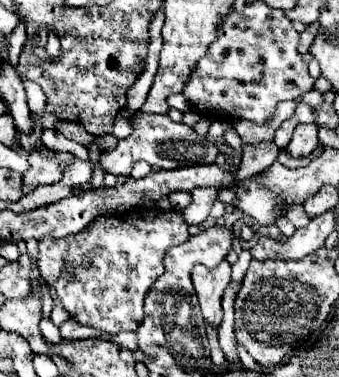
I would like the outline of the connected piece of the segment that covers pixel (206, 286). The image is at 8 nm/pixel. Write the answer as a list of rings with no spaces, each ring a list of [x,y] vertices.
[[[224,259],[224,263],[220,263],[220,267],[216,267],[216,271],[208,271],[208,267],[204,265],[196,265],[192,269],[192,281],[194,281],[194,289],[200,301],[200,309],[204,315],[206,323],[212,325],[220,325],[222,323],[222,293],[224,289],[230,285],[230,273],[232,273],[232,265]]]

